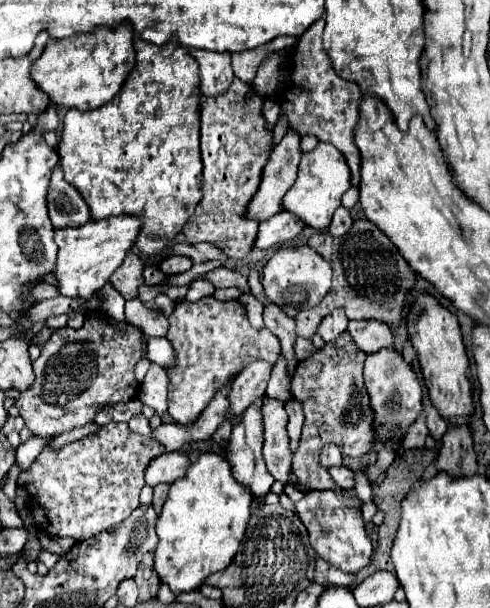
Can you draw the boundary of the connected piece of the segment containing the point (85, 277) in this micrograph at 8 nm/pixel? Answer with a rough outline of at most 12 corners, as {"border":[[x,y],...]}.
{"border":[[133,215],[55,231],[61,295],[103,287],[133,249]]}

